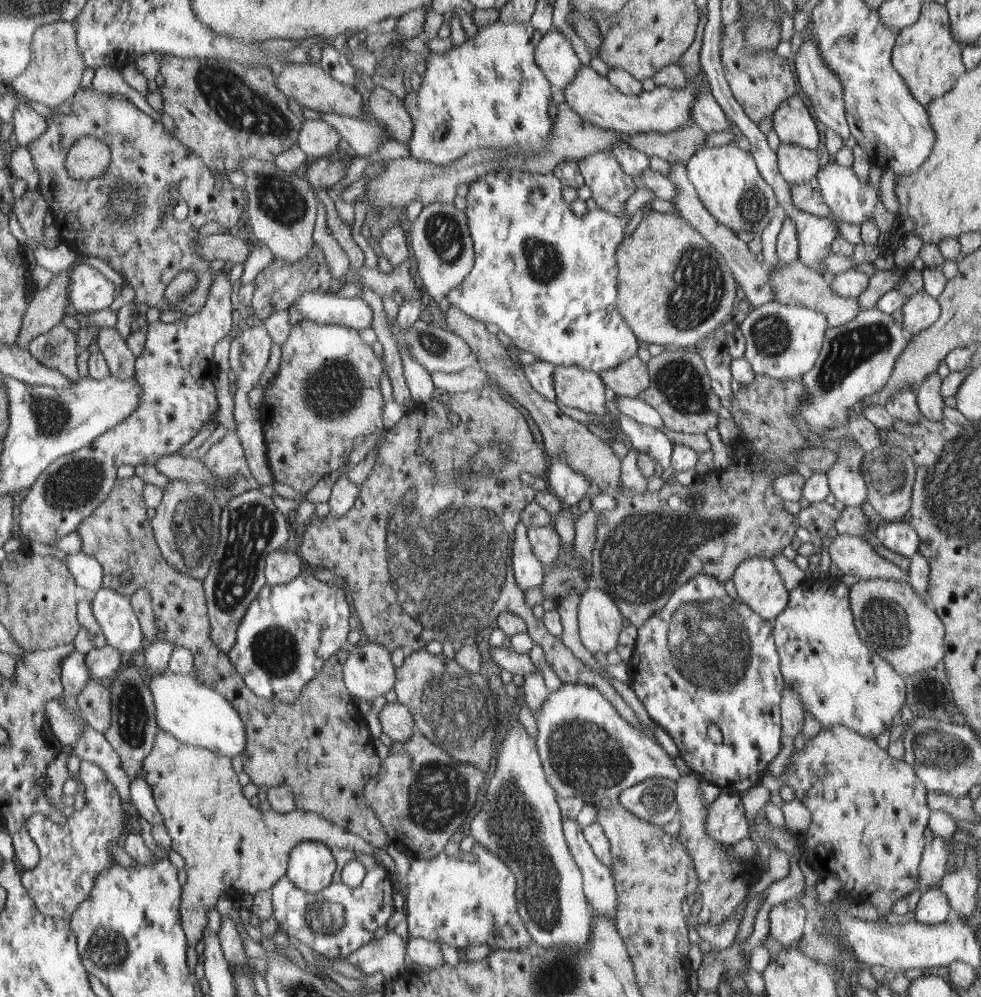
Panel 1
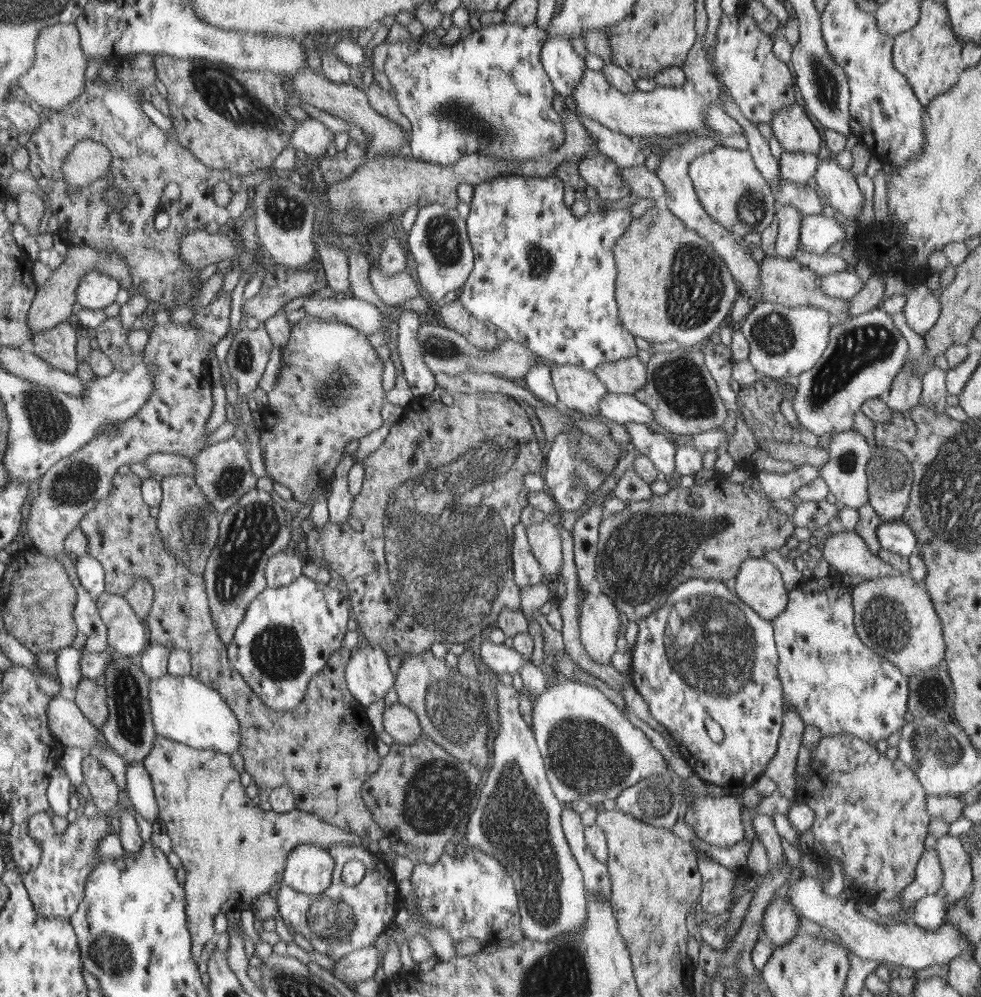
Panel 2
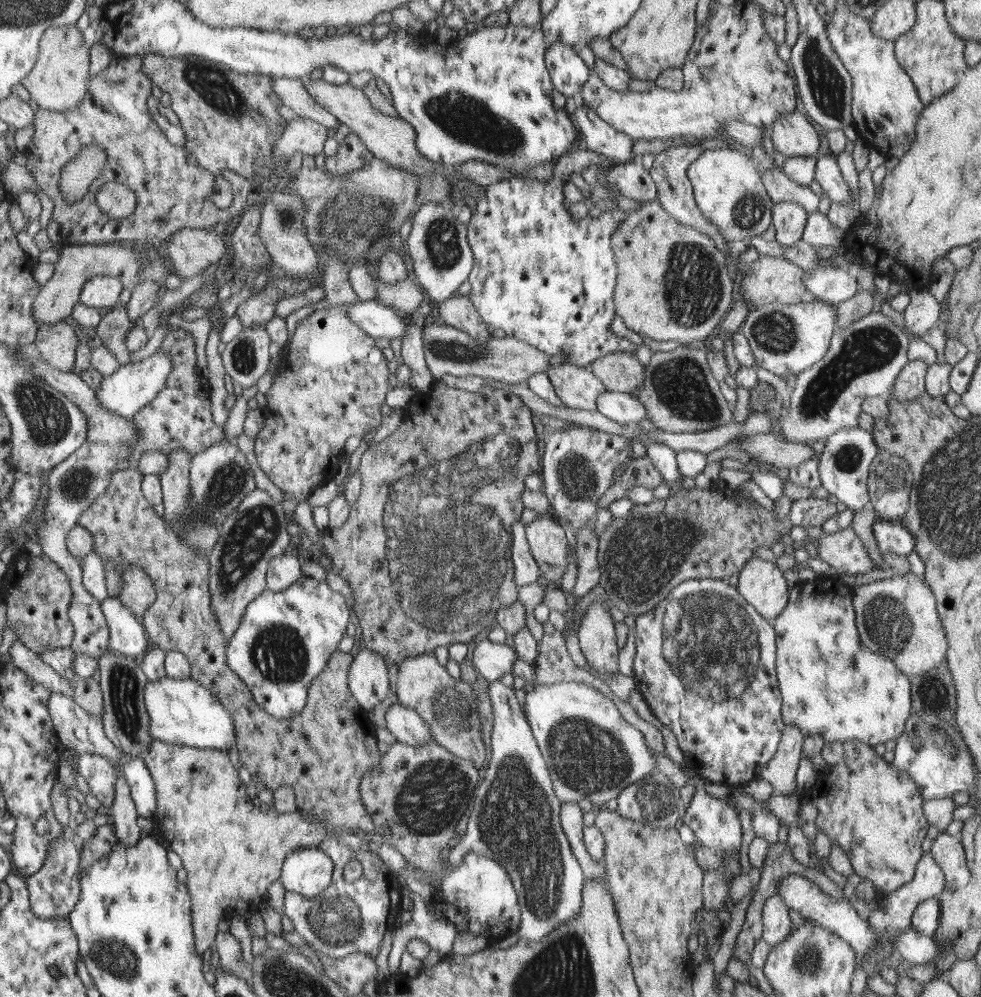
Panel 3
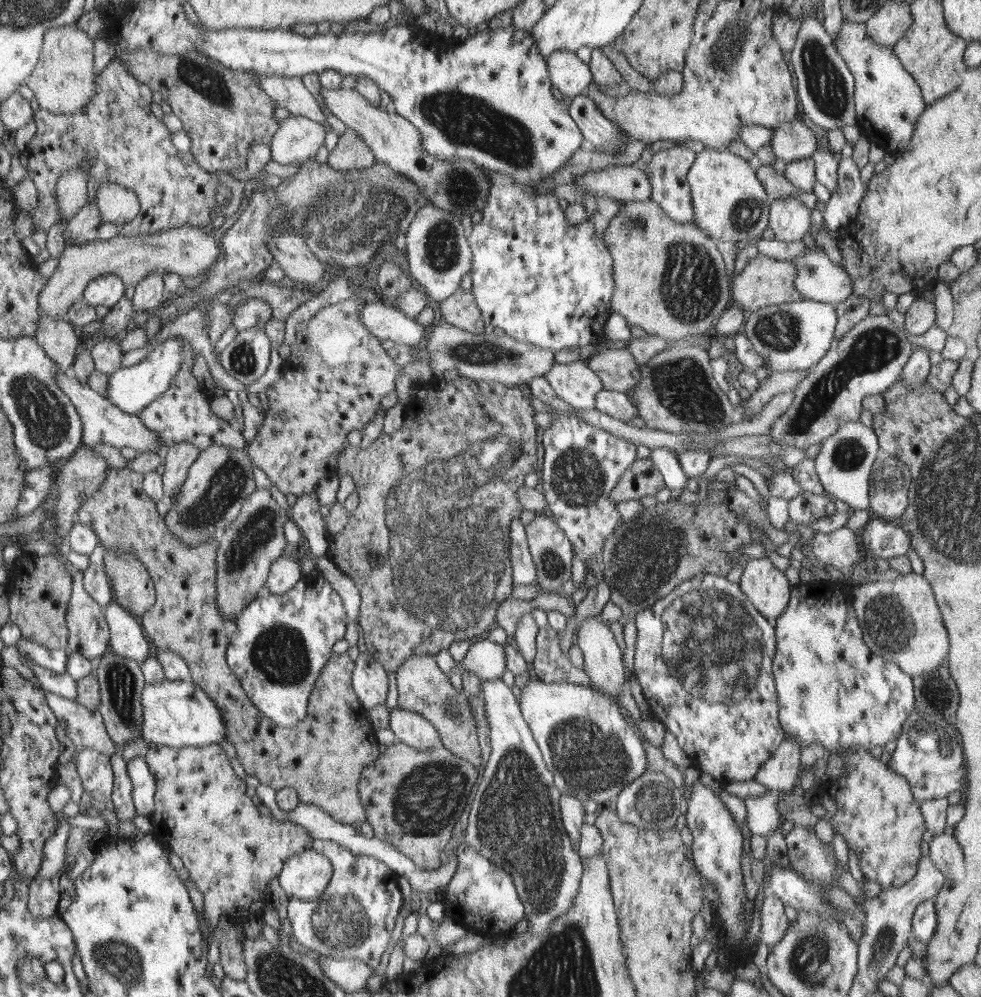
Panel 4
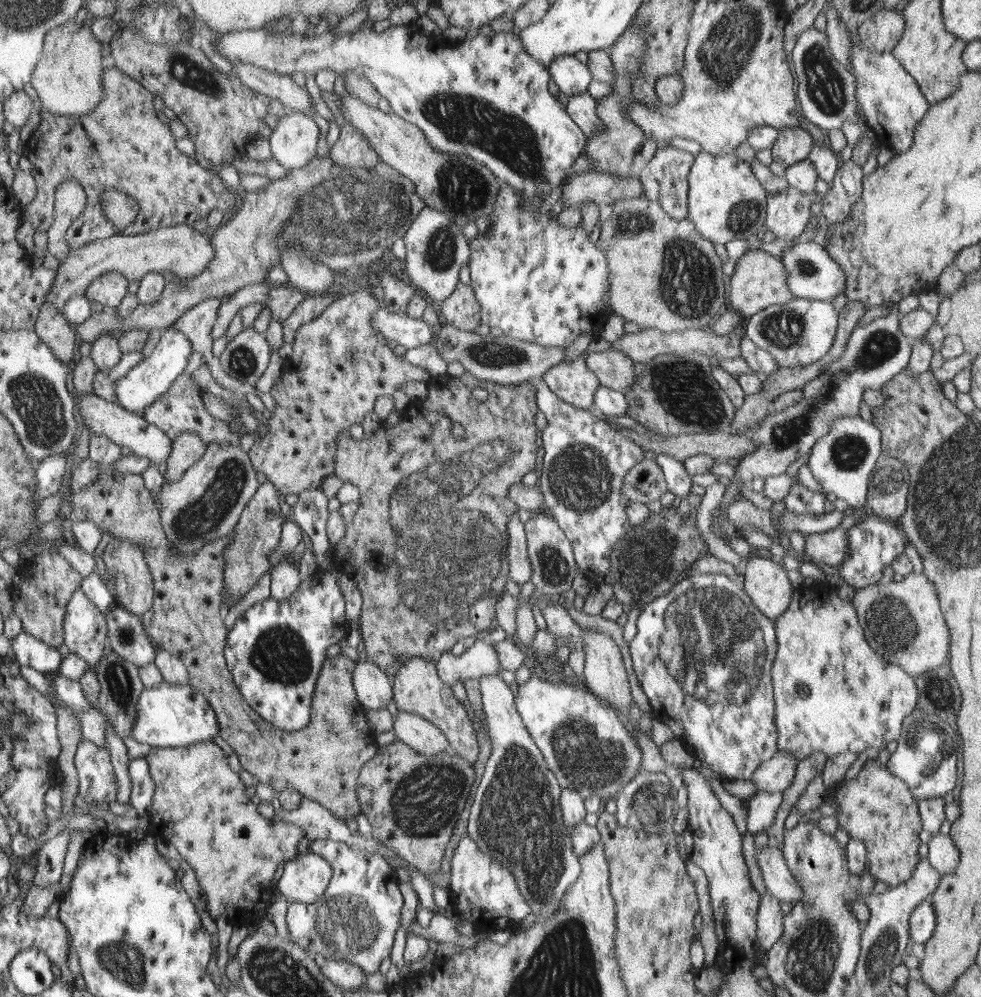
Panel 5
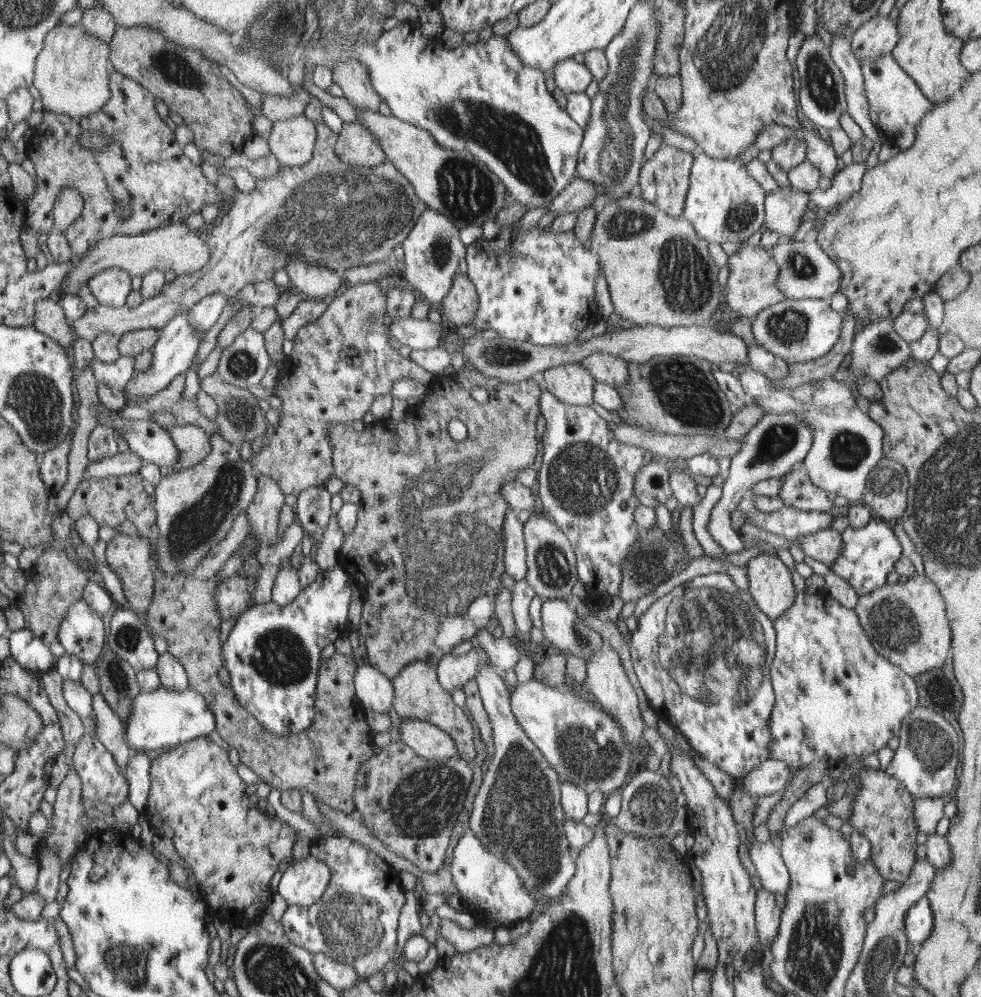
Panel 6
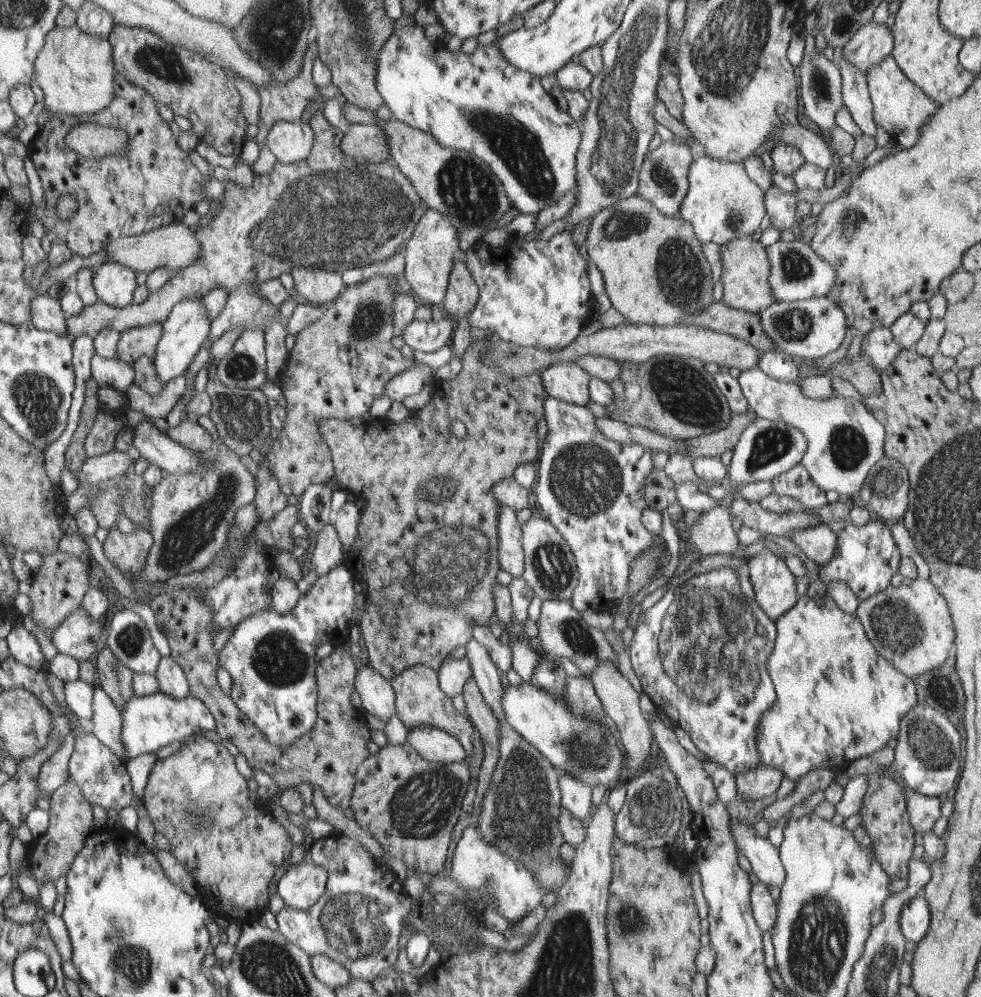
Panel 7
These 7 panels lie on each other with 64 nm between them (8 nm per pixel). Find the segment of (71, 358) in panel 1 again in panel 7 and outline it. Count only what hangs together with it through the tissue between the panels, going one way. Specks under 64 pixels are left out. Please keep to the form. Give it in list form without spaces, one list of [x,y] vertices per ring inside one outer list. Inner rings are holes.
[[[48,294],[36,296],[32,302],[32,324],[42,331],[56,332],[60,336],[67,334],[66,320],[68,315],[60,310],[58,299],[48,298]]]

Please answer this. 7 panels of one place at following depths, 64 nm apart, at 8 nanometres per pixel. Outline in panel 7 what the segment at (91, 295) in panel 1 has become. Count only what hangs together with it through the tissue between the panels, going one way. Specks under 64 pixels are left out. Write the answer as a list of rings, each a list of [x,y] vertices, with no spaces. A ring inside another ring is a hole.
[[[108,262],[96,270],[92,284],[100,301],[108,305],[125,307],[132,303],[137,287],[136,275],[138,273],[128,266]]]

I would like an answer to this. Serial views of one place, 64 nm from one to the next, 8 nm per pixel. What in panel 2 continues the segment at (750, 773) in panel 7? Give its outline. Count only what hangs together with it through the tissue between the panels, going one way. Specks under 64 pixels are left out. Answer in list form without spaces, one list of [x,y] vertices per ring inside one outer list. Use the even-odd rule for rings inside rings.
[[[794,705],[784,707],[784,726],[781,730],[780,746],[769,767],[766,768],[766,777],[772,779],[782,796],[790,800],[797,798],[795,770],[804,731],[804,721],[798,709]]]

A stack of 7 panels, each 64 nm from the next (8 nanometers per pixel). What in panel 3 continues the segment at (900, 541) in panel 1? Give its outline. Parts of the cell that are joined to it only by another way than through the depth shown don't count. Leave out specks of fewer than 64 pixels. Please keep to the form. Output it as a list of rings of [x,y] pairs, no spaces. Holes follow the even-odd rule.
[[[877,520],[873,526],[874,537],[881,553],[908,556],[916,543],[912,534],[900,522]]]

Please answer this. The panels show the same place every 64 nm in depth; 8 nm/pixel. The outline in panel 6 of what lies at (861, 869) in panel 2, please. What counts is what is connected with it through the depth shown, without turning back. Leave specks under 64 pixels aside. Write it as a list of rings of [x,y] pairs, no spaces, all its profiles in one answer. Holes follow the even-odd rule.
[[[863,768],[858,775],[862,778],[862,785],[854,797],[854,805],[850,809],[852,815],[843,819],[850,822],[853,830],[870,840],[869,858],[879,876],[904,883],[916,863],[916,834],[919,830],[914,819],[914,797],[904,783],[881,769]]]

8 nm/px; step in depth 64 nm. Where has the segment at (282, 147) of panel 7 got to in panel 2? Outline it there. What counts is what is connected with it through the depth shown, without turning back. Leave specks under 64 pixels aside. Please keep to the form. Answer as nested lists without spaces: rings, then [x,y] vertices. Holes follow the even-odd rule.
[[[314,118],[304,120],[298,124],[298,128],[290,136],[290,145],[296,150],[302,150],[311,158],[326,155],[328,146],[334,142],[333,129]]]

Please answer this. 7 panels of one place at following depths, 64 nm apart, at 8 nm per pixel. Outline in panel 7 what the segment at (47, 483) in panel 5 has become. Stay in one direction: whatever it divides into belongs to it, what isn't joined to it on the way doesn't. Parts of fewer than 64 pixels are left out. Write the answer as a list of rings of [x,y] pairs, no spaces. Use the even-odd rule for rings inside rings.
[[[82,335],[75,337],[72,343],[73,368],[75,372],[75,390],[69,409],[68,424],[60,438],[48,446],[45,450],[45,470],[52,482],[60,483],[62,472],[66,467],[66,452],[78,429],[81,418],[82,406],[84,406],[85,382],[91,374],[91,360],[95,354],[94,338]]]

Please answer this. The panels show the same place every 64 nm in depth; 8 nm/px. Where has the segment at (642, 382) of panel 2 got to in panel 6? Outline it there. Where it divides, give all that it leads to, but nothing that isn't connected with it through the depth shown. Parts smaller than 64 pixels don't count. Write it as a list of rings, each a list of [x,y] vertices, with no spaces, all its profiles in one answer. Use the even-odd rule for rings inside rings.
[[[600,351],[588,355],[580,363],[593,373],[597,382],[608,384],[614,389],[620,389],[628,383],[628,361],[622,357]]]

